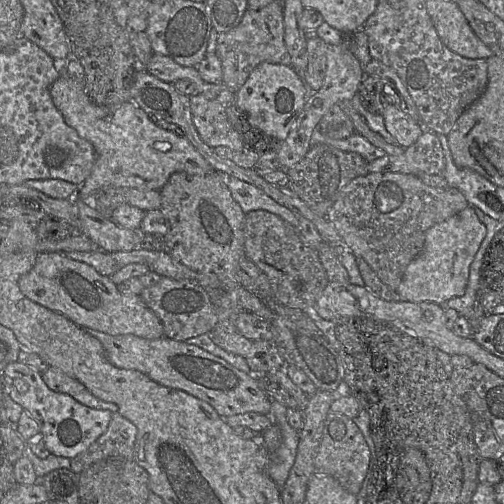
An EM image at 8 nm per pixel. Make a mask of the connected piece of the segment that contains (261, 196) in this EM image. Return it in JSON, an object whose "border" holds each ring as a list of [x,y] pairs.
{"border":[[[222,175],[222,178],[229,188],[233,199],[239,204],[245,214],[253,210],[266,210],[280,216],[293,227],[299,228],[299,219],[296,214],[275,201],[260,188],[233,176]]]}

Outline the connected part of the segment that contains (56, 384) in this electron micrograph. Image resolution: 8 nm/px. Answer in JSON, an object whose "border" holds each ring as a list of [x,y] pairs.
{"border":[[[51,366],[47,371],[42,373],[42,377],[51,390],[68,394],[83,405],[107,410],[112,414],[118,412],[117,405],[95,397],[81,382],[68,376],[56,367]]]}

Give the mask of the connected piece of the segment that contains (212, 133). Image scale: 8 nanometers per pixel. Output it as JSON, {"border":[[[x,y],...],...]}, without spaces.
{"border":[[[198,93],[190,96],[190,108],[195,128],[206,145],[226,146],[234,152],[245,147],[241,135],[228,120],[226,106]]]}

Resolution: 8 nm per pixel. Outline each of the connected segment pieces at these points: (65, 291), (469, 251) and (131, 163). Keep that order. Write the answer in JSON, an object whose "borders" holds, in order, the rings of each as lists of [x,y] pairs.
{"borders":[[[[62,252],[40,253],[36,259],[36,262],[33,268],[28,273],[21,276],[18,283],[19,283],[19,288],[21,292],[28,299],[32,300],[33,302],[43,307],[46,307],[52,311],[58,312],[64,315],[69,320],[71,320],[74,324],[76,324],[77,326],[83,329],[97,330],[97,331],[100,331],[100,332],[103,332],[103,333],[106,333],[112,336],[131,334],[131,335],[135,335],[135,336],[145,338],[145,339],[158,339],[164,336],[164,330],[163,330],[163,325],[161,321],[159,320],[157,315],[144,303],[140,295],[126,295],[126,294],[121,293],[118,290],[118,286],[110,280],[110,277],[100,275],[94,268],[92,268],[88,264],[70,259]]],[[[472,206],[466,207],[454,216],[430,228],[426,234],[423,251],[407,266],[402,281],[396,289],[400,300],[433,302],[442,305],[453,297],[463,296],[466,292],[470,266],[486,234],[486,226],[480,221]]],[[[62,74],[50,86],[50,95],[66,123],[74,128],[82,138],[89,141],[95,151],[95,163],[92,171],[81,185],[77,185],[75,200],[91,201],[97,192],[107,187],[160,191],[169,177],[175,172],[205,174],[214,171],[180,128],[170,130],[158,126],[148,113],[132,101],[114,106],[96,105],[88,97],[84,83],[76,82],[65,74]]]]}

